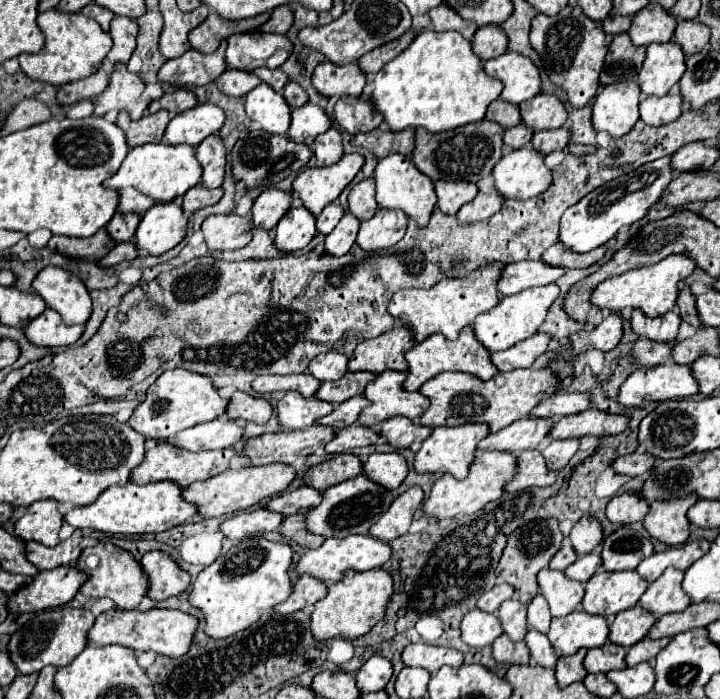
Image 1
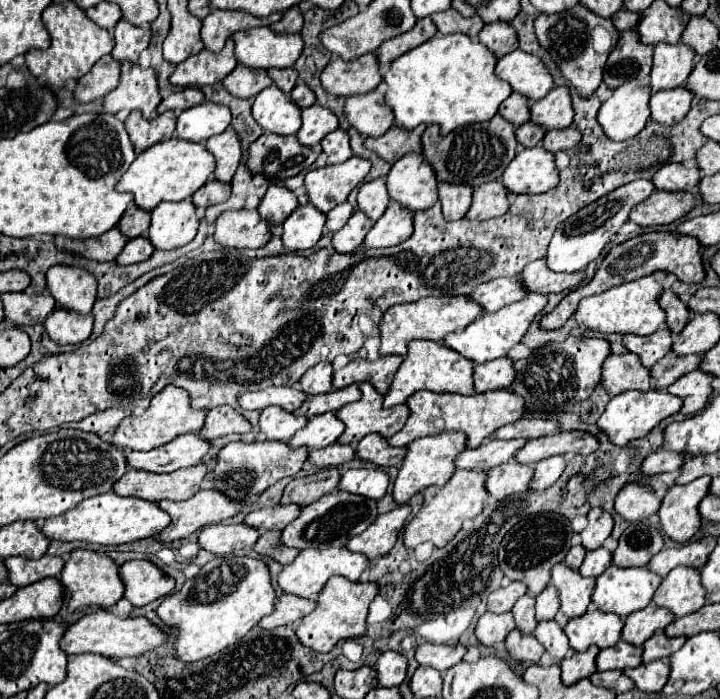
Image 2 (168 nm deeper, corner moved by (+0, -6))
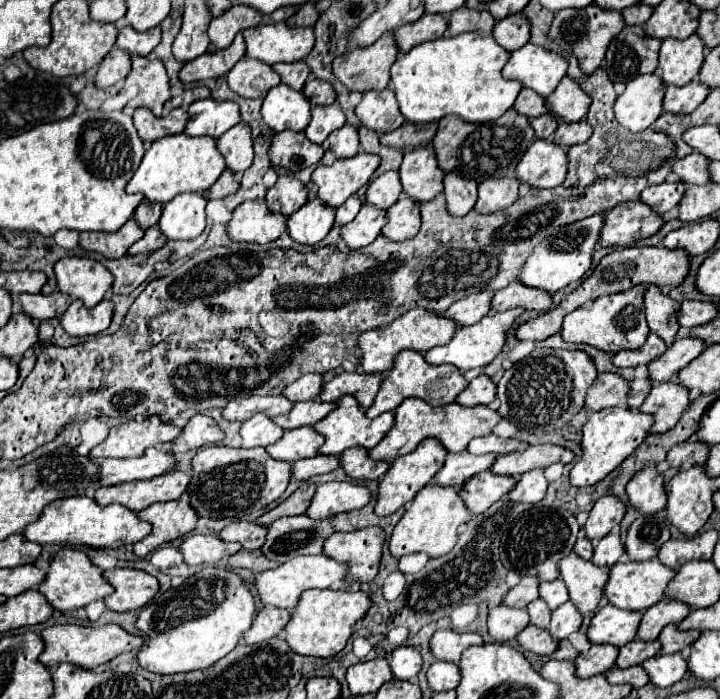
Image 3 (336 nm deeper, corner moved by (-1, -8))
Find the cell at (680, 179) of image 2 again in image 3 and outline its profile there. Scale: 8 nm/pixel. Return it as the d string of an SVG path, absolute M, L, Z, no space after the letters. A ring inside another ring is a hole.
M663 181L659 185L649 185L643 193L641 193L641 201L645 201L647 205L651 205L657 213L667 213L669 209L673 209L679 201L681 201L681 193L685 193L685 183L683 181Z

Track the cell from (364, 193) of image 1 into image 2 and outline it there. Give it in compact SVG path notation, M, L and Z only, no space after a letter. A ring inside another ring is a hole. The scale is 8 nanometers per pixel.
M378 177L374 181L368 181L358 191L358 207L364 211L372 221L378 221L380 215L386 211L390 203L390 195L386 189L386 179Z

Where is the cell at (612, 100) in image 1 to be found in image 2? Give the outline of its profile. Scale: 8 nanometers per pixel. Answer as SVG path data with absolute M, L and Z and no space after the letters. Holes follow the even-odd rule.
M646 79L644 81L628 81L624 85L620 85L618 89L614 89L612 97L602 103L600 113L598 113L598 121L604 129L604 133L612 141L626 141L626 139L632 139L634 135L638 135L644 129L646 119L650 117L650 107L648 107L650 95L652 95L652 89Z

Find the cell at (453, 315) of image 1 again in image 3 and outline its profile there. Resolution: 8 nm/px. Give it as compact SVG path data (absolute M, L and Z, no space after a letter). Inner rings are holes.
M421 307L411 309L383 329L373 329L373 331L361 333L359 347L363 351L363 357L361 357L363 371L365 373L385 373L385 369L389 369L389 365L393 365L397 353L403 349L413 349L413 351L425 353L435 345L445 345L451 341L457 327L459 325L455 321L449 321L449 317L443 317L441 313L429 313L427 309L421 309Z

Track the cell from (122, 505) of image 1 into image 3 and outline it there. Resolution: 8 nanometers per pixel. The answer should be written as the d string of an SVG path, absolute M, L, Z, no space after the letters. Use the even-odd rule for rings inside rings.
M69 497L59 499L45 507L43 515L27 525L25 537L39 545L87 545L87 547L121 547L121 545L133 545L147 537L151 533L151 525L141 521L137 513L131 509L115 503L109 507L101 507L91 497Z

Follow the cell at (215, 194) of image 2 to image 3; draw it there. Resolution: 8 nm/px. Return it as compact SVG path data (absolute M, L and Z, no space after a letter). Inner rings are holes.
M225 169L225 171L221 173L221 177L217 179L217 183L213 183L213 185L203 193L203 197L205 197L205 199L223 199L223 197L227 197L227 195L237 193L237 189L239 189L239 183L235 181L233 173L231 173L229 169Z

